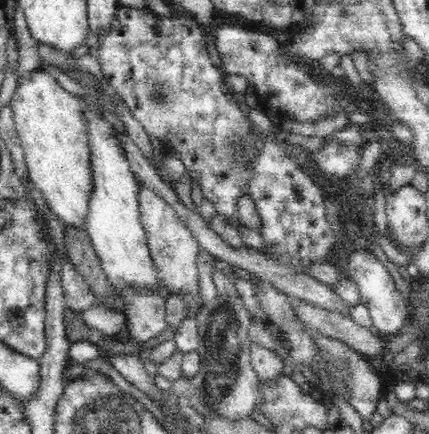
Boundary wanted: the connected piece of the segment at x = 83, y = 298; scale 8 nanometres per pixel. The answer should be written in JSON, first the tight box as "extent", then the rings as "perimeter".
{"extent":[61,264,94,316],"perimeter":[[[65,264],[65,270],[61,274],[62,295],[64,306],[75,316],[83,314],[94,304],[92,288],[84,281],[84,278]]]}

